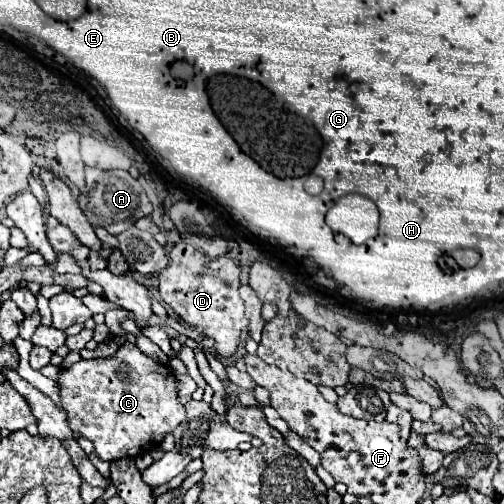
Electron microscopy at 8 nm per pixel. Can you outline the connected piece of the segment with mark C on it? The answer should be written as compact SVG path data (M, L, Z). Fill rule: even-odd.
M123 342L119 350L109 358L95 360L79 360L71 368L59 372L59 394L61 404L67 410L69 426L89 438L95 444L95 454L101 460L119 460L119 458L135 458L143 452L151 452L159 448L163 438L175 430L179 422L185 420L185 406L179 402L175 376L169 366L163 366L151 358L147 358L135 344Z

